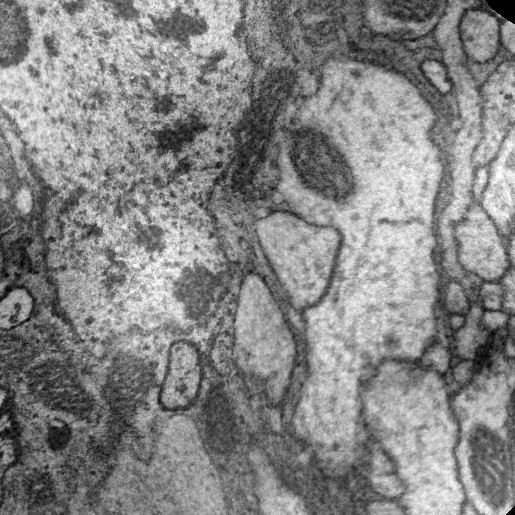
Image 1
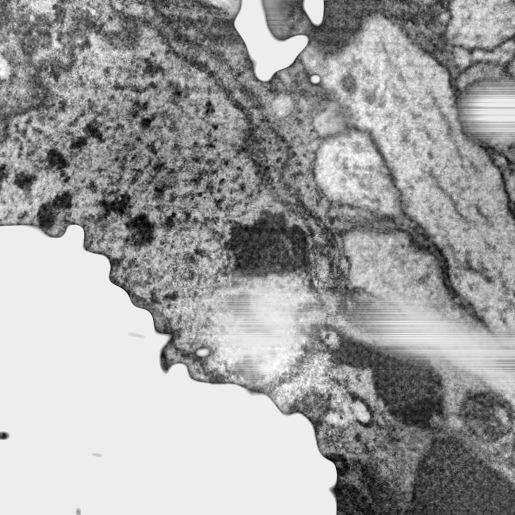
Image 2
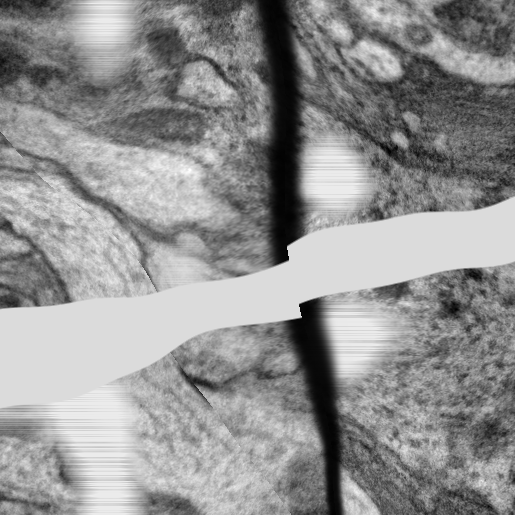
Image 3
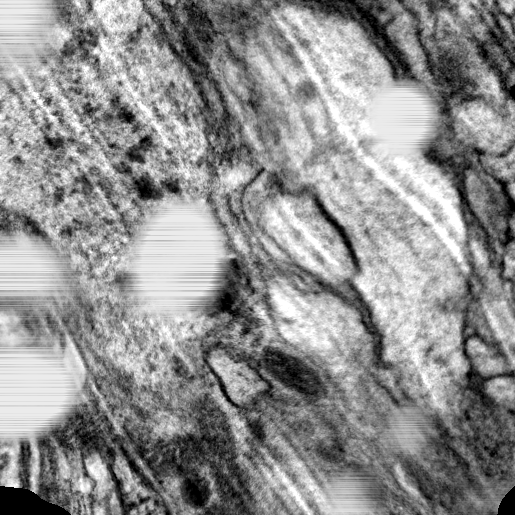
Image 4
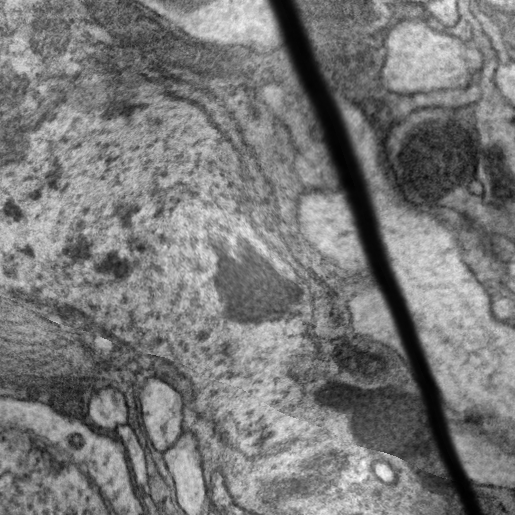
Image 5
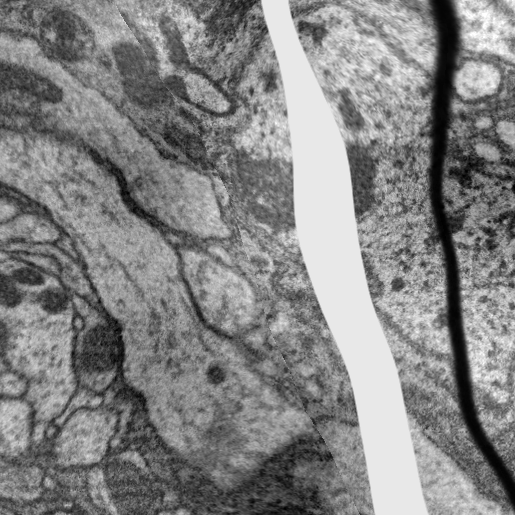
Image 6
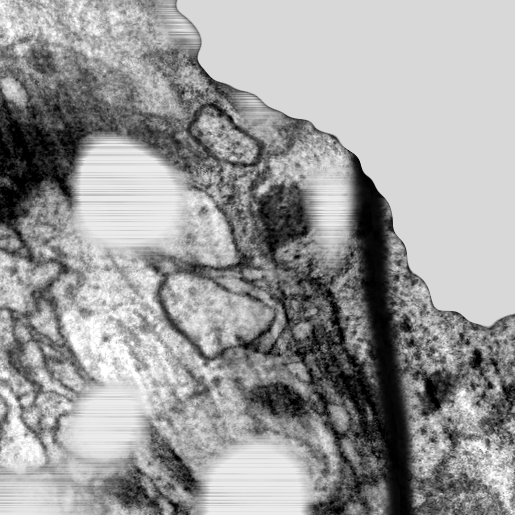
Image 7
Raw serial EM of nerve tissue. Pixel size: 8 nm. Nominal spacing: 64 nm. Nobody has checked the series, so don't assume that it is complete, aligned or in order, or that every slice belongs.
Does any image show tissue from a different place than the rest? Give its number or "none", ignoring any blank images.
none

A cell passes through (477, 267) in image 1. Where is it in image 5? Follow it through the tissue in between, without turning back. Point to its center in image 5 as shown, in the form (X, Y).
(423, 57)

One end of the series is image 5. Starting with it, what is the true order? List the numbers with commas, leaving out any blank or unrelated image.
5, 2, 6, 3, 4, 7, 1

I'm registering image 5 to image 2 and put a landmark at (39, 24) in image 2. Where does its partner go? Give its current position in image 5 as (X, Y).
(16, 83)

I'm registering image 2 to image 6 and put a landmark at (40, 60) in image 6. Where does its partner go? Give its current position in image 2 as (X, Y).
(514, 391)

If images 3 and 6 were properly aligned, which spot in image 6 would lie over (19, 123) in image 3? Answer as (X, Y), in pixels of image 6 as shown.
(85, 113)

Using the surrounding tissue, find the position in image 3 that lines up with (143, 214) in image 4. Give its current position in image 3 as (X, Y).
(328, 220)

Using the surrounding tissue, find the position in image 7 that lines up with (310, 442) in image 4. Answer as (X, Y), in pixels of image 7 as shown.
(111, 76)

